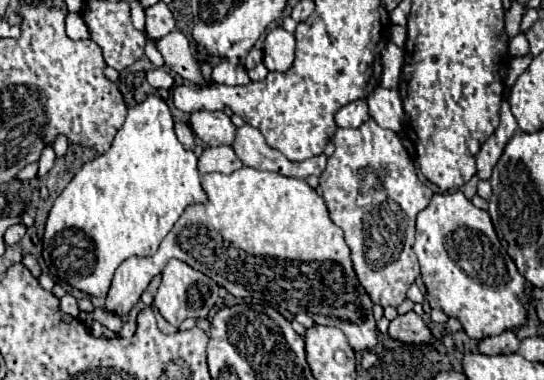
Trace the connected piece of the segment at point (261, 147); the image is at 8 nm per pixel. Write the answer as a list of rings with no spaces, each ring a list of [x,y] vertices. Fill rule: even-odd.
[[[245,124],[243,128],[237,128],[233,150],[245,166],[251,166],[255,170],[265,170],[265,172],[277,172],[281,176],[291,176],[291,178],[307,178],[311,174],[319,176],[327,164],[325,154],[313,156],[303,162],[287,160],[285,156],[281,156],[281,152],[277,152],[275,148],[269,148],[261,132],[257,132],[257,128],[249,124]]]

